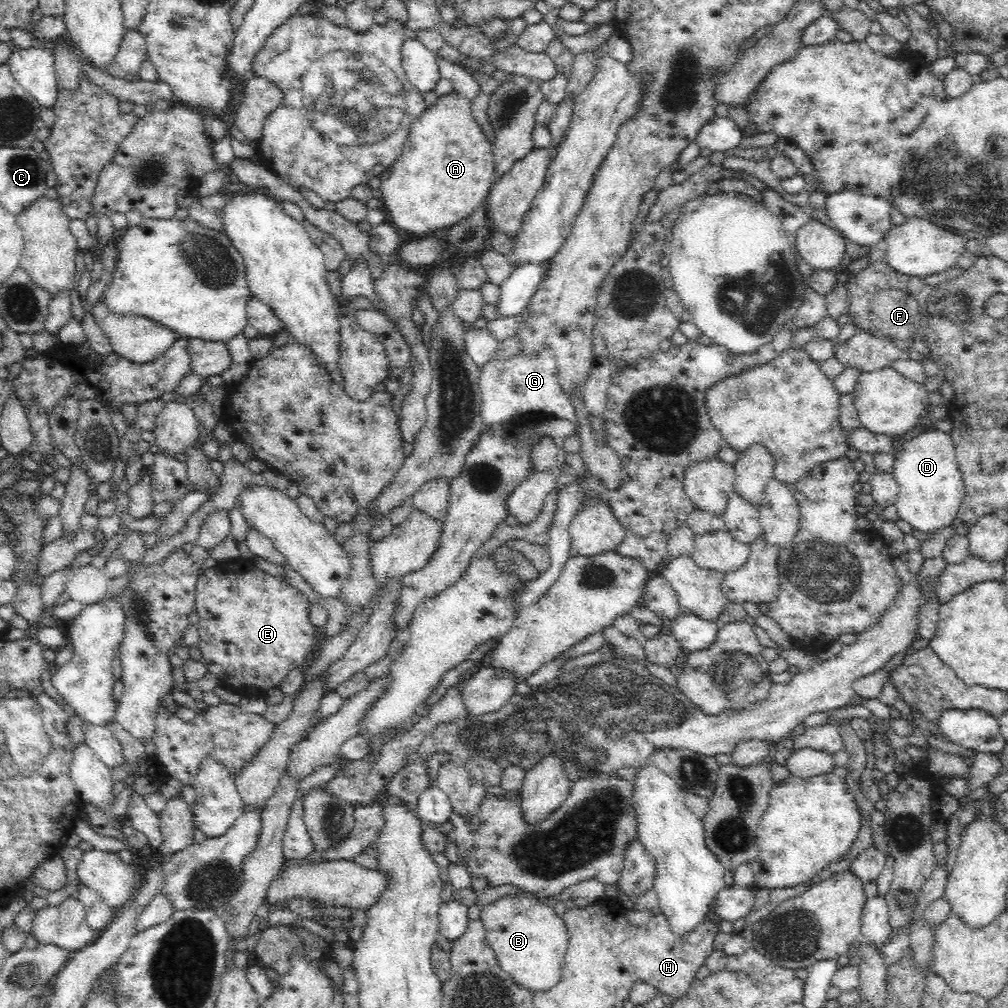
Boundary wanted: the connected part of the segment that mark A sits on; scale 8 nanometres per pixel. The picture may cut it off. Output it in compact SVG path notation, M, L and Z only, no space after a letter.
M452 91L439 96L436 104L428 107L411 125L402 154L391 164L379 190L384 196L384 206L388 208L390 222L394 222L392 226L416 236L426 236L440 228L446 230L446 226L452 227L470 216L485 200L495 182L493 145L475 122L469 98Z

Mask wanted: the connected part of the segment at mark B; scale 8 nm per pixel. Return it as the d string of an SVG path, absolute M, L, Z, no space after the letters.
M504 896L488 906L484 905L480 920L500 969L518 985L530 989L534 994L558 984L569 934L563 919L550 906L540 904L536 896Z

